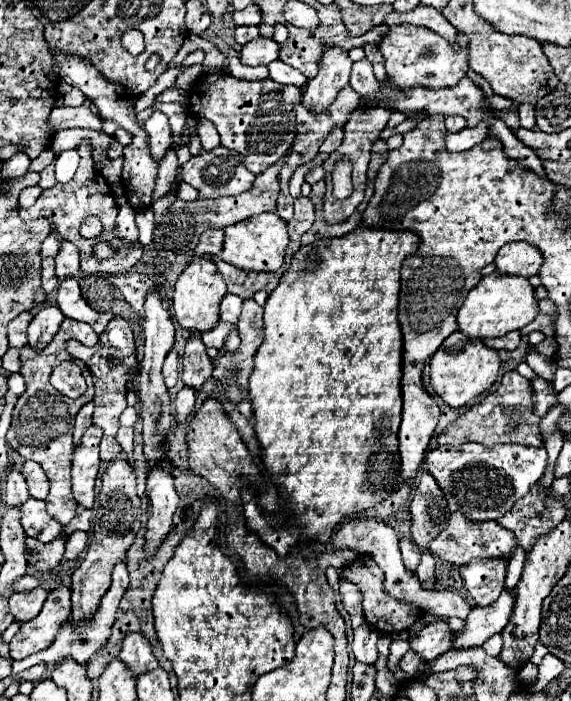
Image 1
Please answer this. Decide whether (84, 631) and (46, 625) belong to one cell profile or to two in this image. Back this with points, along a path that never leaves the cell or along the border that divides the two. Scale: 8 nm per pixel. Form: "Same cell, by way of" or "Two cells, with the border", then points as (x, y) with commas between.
Two cells, with the border (13, 661), (28, 658), (30, 655), (48, 649), (55, 641), (57, 632), (65, 623), (65, 620), (71, 618)

